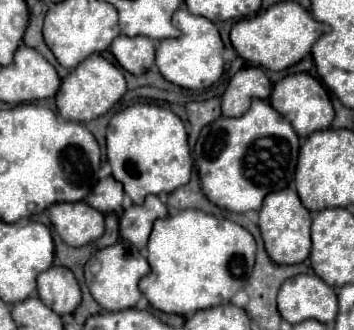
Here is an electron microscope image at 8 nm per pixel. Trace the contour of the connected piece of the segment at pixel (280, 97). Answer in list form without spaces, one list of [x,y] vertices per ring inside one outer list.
[[[294,73],[294,75],[288,75],[282,81],[278,81],[270,95],[270,105],[278,113],[284,113],[284,117],[288,117],[288,121],[292,121],[292,127],[296,129],[296,133],[300,137],[308,137],[310,133],[320,131],[320,129],[328,129],[334,119],[334,109],[332,109],[326,89],[308,73]]]

